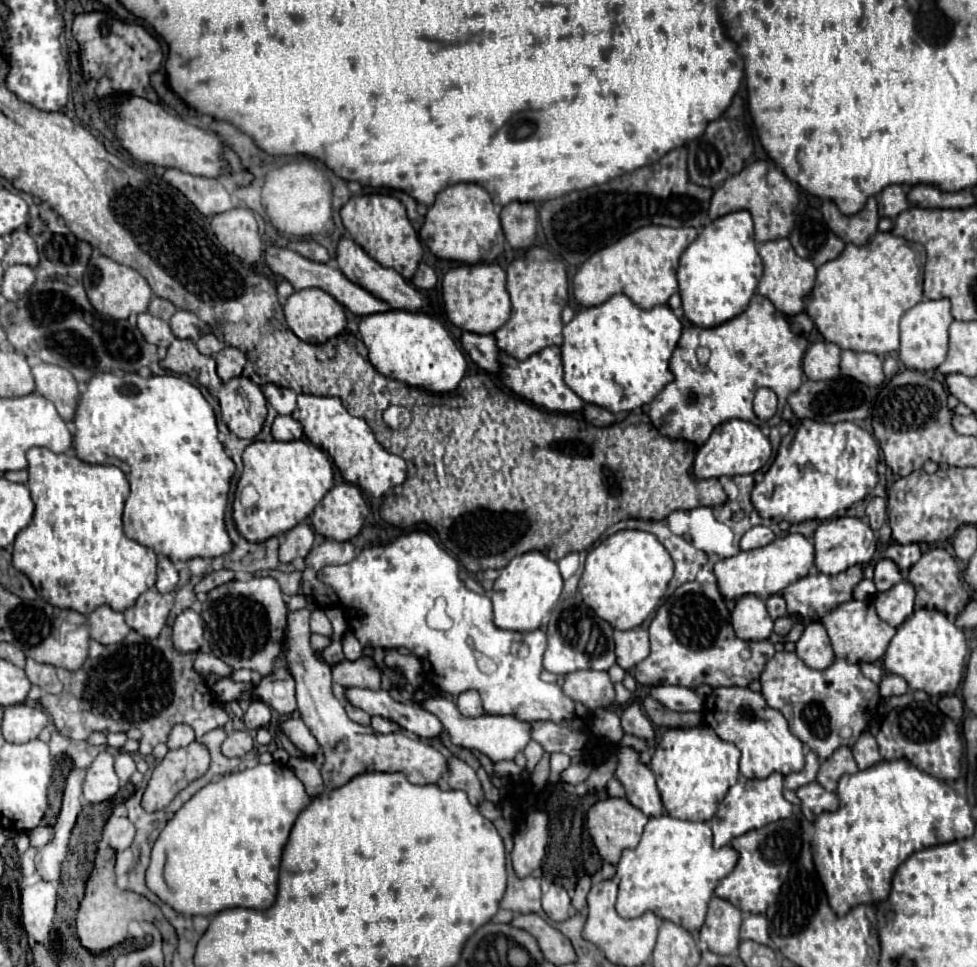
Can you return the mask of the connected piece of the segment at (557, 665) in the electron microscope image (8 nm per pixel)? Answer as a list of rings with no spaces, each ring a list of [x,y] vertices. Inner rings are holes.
[[[572,596],[560,600],[550,614],[550,622],[546,628],[548,646],[544,652],[542,666],[552,674],[570,674],[576,670],[608,670],[614,662],[614,640],[612,640],[612,626],[594,614],[590,606],[584,604],[580,596]]]

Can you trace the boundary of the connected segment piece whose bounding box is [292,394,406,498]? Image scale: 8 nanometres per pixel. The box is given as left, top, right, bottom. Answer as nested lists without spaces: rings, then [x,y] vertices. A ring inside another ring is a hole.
[[[300,394],[292,418],[302,424],[304,434],[310,442],[326,450],[326,454],[340,470],[343,481],[358,486],[368,498],[380,498],[406,480],[406,462],[400,456],[386,452],[376,442],[370,426],[362,418],[350,416],[338,398]]]

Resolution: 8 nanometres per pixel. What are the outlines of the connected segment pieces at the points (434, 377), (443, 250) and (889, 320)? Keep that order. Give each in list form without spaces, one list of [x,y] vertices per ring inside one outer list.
[[[386,310],[360,320],[360,334],[372,366],[388,378],[444,394],[456,390],[466,374],[466,358],[445,326],[434,316],[406,310]]]
[[[452,184],[444,188],[436,196],[434,206],[430,206],[426,212],[426,220],[420,228],[420,238],[438,258],[464,264],[494,262],[504,250],[504,232],[500,218],[494,212],[490,194],[478,184]]]
[[[878,232],[870,244],[846,244],[834,262],[818,268],[812,298],[806,298],[806,312],[820,334],[842,350],[890,354],[898,350],[900,316],[924,298],[918,278],[920,268],[906,240],[890,232]]]

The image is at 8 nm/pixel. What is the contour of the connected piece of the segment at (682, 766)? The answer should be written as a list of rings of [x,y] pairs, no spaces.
[[[710,726],[666,730],[652,754],[650,768],[656,776],[668,814],[682,820],[708,822],[716,814],[718,804],[724,800],[730,782],[738,780],[738,760],[740,750],[734,744],[724,742]]]

